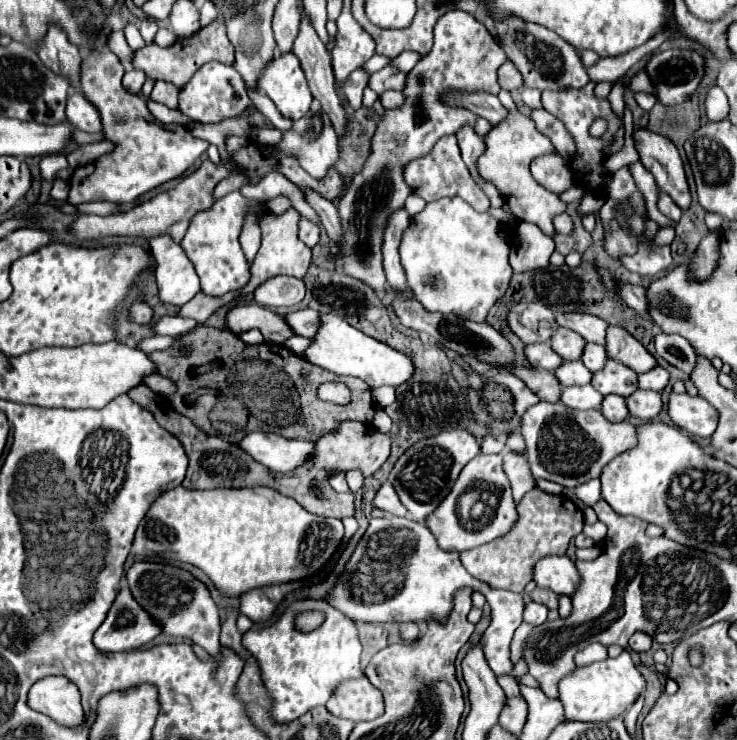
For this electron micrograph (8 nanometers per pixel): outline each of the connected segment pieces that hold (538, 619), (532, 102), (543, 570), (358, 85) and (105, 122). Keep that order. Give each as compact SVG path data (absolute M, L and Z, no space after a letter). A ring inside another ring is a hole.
M530 602L522 614L524 622L528 624L534 624L534 626L540 626L546 622L546 616L548 616L548 608L544 604L538 604L538 602Z
M524 88L524 90L522 90L522 100L524 100L524 104L528 104L530 108L540 108L540 106L542 106L542 102L540 102L540 90Z
M546 556L534 568L534 582L538 588L556 592L556 596L574 596L580 588L580 574L568 556Z
M358 68L348 76L344 84L344 96L348 98L352 110L358 110L362 106L362 92L368 86L368 76L370 74L364 68Z
M100 48L100 52L90 52L80 66L80 92L96 106L100 112L102 120L102 132L104 138L114 144L114 150L108 154L98 156L86 166L80 166L74 170L70 178L70 204L82 204L82 202L92 202L92 200L104 200L104 202L134 202L138 196L146 194L148 190L182 176L208 148L206 140L194 138L186 126L180 124L160 124L148 110L148 100L144 96L132 96L124 92L122 88L122 76L124 76L124 66L120 60L116 60L116 54L108 52L106 48Z

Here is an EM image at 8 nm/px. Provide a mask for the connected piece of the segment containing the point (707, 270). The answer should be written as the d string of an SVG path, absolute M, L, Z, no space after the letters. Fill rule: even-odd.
M710 232L696 250L696 258L692 260L692 274L700 280L704 276L710 276L712 270L716 268L716 258L718 258L718 238Z

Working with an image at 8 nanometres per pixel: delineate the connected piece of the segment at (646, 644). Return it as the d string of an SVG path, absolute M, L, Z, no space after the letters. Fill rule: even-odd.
M634 634L632 638L630 638L630 648L634 650L634 652L648 652L650 650L650 646L652 646L652 638L648 636L648 634Z

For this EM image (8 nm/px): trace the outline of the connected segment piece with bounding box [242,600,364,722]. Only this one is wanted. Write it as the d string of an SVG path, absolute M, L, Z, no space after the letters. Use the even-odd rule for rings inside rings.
M298 600L278 618L278 622L248 630L242 644L246 650L250 650L262 668L262 680L274 698L272 710L278 722L296 720L310 708L326 704L340 682L364 676L364 668L360 666L362 648L356 626L328 602ZM306 610L324 612L324 622L308 634L296 630L294 626L294 618Z

